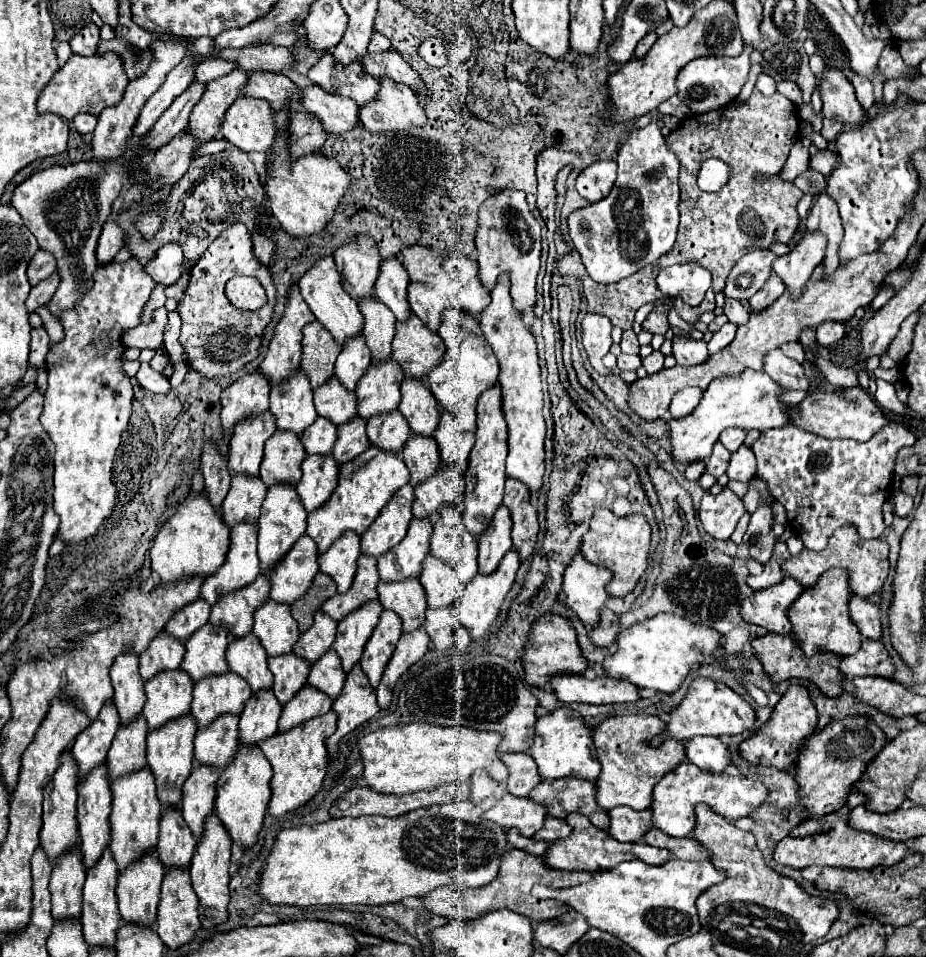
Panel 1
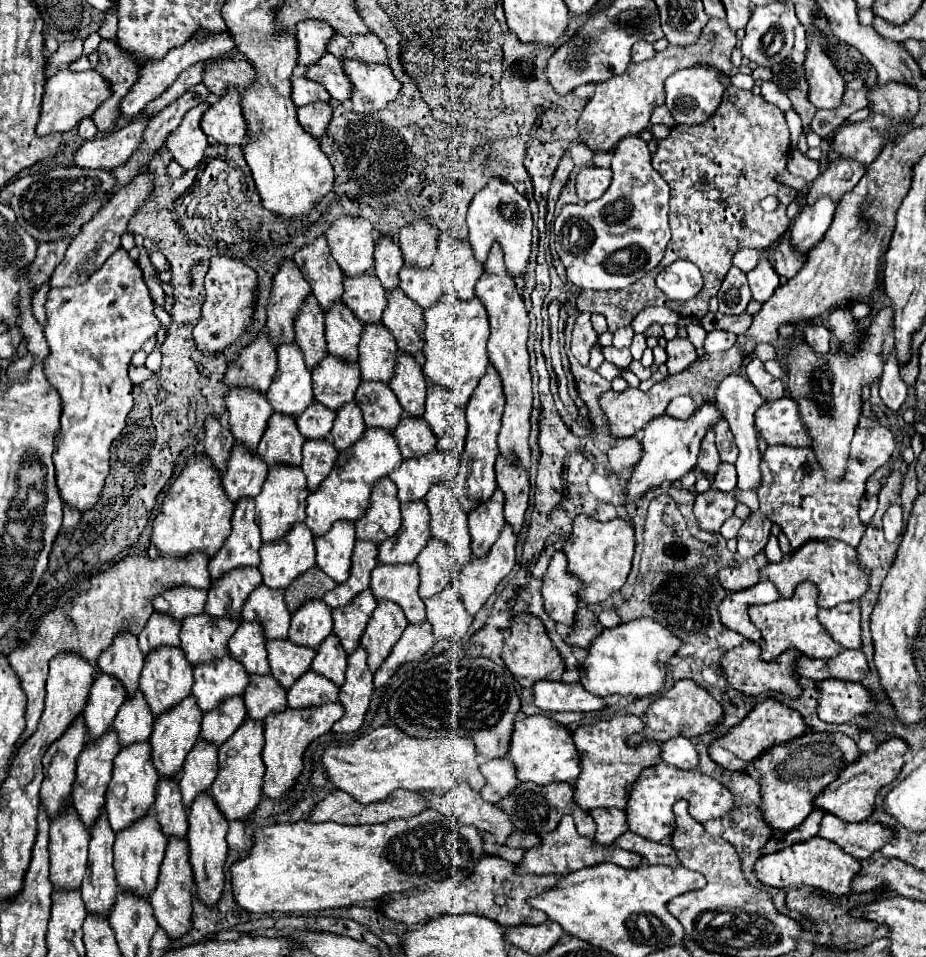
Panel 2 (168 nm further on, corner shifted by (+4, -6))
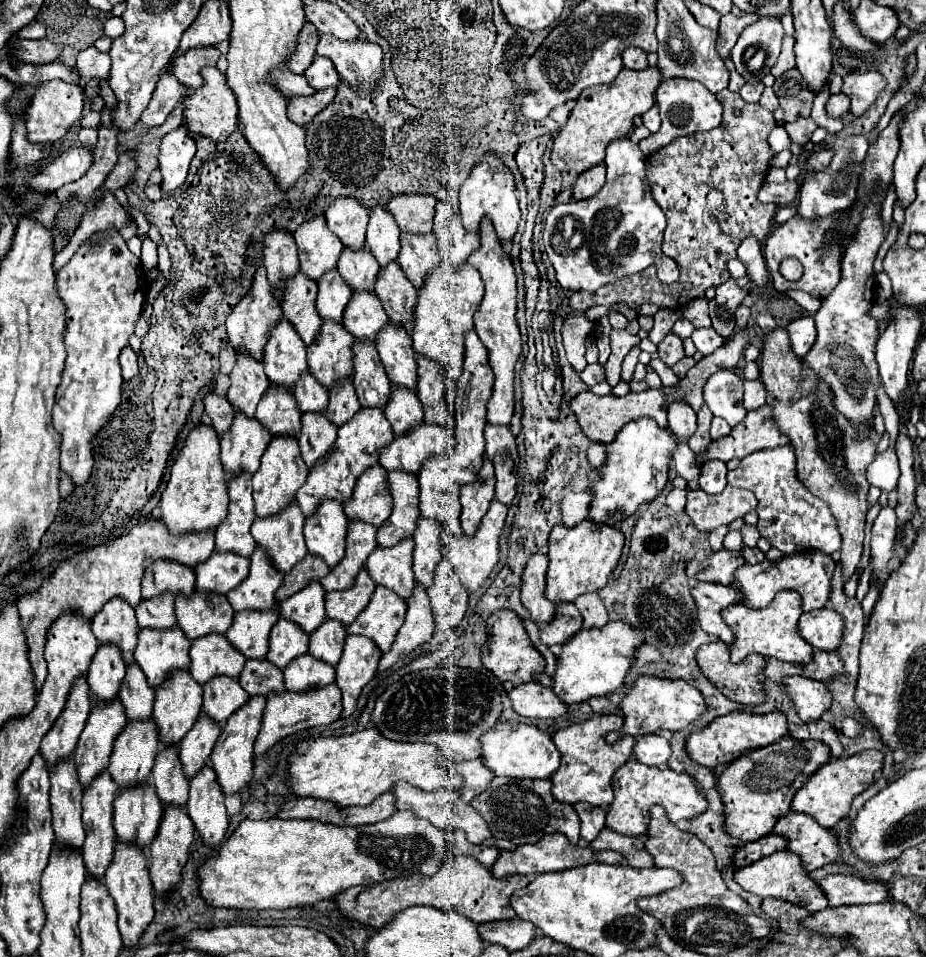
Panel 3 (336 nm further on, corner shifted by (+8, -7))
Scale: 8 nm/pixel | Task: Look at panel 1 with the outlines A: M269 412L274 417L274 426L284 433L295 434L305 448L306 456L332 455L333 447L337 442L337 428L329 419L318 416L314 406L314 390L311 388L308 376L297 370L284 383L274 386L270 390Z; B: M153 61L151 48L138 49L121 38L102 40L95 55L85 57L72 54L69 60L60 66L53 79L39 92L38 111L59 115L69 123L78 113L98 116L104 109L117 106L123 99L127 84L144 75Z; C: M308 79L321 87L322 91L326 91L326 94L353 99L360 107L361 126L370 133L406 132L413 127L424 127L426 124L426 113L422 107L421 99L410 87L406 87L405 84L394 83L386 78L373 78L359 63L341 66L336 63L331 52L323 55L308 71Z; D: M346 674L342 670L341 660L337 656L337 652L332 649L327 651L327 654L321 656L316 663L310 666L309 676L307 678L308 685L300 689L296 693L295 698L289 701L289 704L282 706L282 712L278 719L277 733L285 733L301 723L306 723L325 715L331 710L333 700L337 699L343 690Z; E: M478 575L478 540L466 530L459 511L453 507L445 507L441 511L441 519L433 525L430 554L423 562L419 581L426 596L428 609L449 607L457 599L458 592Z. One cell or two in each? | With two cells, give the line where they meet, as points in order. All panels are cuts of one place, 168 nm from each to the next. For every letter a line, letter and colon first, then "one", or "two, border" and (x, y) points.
A: two, border (318, 416), (309, 426), (298, 436)
B: two, border (95, 54), (107, 51), (116, 52), (123, 63), (123, 69), (129, 81)
C: two, border (379, 79), (379, 94), (375, 99), (360, 107)
D: two, border (308, 685), (326, 694), (332, 700)
E: two, border (430, 554), (448, 565), (463, 586)

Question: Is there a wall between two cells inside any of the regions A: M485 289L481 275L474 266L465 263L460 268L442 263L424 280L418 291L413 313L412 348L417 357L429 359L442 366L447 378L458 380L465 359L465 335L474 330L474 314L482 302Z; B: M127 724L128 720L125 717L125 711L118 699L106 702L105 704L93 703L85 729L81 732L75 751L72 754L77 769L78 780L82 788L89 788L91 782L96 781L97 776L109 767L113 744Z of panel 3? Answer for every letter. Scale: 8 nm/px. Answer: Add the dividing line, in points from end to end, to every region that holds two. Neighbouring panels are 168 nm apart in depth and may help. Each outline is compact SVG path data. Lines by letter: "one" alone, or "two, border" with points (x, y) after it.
A: one
B: one

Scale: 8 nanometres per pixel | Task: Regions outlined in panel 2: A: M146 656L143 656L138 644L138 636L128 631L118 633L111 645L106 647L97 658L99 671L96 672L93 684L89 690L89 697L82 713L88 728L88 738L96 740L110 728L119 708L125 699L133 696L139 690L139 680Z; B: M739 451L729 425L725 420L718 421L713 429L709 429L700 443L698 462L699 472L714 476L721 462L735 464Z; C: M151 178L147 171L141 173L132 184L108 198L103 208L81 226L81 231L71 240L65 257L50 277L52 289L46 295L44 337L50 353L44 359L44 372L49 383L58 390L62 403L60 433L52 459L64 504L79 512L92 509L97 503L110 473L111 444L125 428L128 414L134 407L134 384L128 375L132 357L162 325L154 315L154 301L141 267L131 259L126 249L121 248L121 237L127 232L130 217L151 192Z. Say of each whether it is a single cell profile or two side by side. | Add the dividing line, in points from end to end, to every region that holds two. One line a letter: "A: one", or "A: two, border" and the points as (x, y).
A: two, border (99, 670), (112, 674), (122, 684), (129, 696)
B: two, border (713, 429), (714, 442), (719, 458), (722, 461)
C: two, border (120, 248), (117, 248), (80, 283), (51, 287)

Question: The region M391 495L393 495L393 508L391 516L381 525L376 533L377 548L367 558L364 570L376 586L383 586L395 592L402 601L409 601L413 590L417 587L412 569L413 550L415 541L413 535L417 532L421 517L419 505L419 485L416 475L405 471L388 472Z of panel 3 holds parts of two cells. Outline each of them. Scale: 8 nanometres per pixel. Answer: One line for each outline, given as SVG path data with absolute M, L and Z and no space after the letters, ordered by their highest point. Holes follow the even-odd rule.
M405 471L388 472L388 482L394 503L391 516L376 533L376 542L382 548L392 548L405 539L413 539L421 517L416 475Z
M405 539L398 546L377 546L367 558L364 570L376 586L395 592L402 601L409 601L417 587L412 569L415 541Z

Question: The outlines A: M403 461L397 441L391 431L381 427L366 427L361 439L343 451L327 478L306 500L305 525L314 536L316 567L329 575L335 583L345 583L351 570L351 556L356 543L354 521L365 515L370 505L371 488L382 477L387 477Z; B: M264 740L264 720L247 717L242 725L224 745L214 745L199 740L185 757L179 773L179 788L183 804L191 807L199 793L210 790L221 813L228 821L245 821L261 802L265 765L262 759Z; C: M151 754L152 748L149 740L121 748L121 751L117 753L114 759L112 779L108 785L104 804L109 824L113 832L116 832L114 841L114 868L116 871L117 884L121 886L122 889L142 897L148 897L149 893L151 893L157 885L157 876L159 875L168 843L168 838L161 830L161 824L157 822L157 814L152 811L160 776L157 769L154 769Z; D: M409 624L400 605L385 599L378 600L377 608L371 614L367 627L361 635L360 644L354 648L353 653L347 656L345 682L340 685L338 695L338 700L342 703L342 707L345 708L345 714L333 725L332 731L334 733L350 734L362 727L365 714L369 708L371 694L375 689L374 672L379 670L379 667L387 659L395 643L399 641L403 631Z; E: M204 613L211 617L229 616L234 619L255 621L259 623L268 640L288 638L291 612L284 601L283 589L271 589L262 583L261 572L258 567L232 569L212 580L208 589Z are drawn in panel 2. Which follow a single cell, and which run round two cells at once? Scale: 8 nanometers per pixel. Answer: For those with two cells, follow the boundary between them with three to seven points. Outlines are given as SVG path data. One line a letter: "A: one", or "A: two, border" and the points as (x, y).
A: two, border (353, 522), (348, 519), (339, 519), (323, 535), (314, 537)
B: two, border (219, 747), (217, 749), (218, 770), (210, 784), (210, 789)
C: two, border (151, 811), (148, 811), (127, 827), (116, 832)
D: two, border (360, 643), (366, 650), (366, 663), (373, 672)
E: two, border (261, 581), (242, 603), (239, 613), (242, 619)

